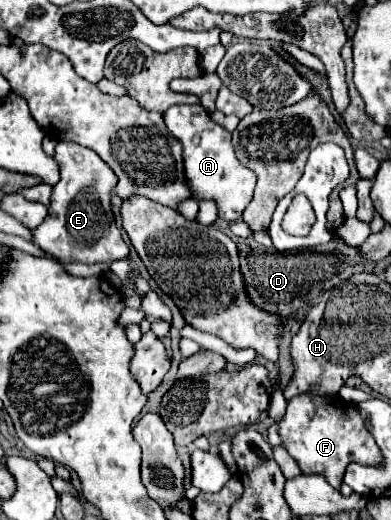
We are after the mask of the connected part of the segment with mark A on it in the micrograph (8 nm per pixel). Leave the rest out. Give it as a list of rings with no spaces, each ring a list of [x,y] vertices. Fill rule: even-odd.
[[[173,105],[165,111],[165,125],[171,135],[183,145],[183,161],[185,161],[185,181],[191,191],[191,199],[215,201],[219,209],[219,219],[223,221],[239,221],[243,209],[249,205],[253,197],[253,189],[257,183],[257,175],[239,163],[231,145],[231,133],[217,125],[209,113],[201,105]]]

